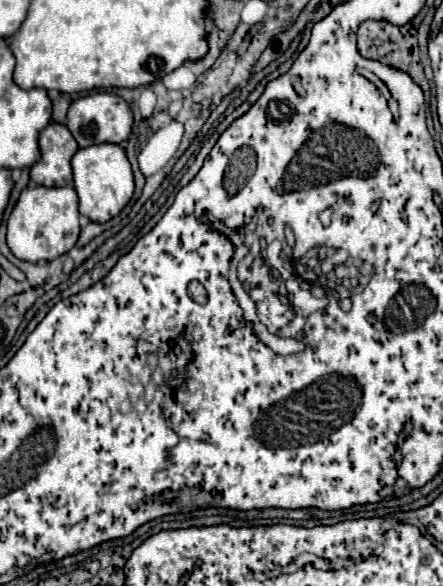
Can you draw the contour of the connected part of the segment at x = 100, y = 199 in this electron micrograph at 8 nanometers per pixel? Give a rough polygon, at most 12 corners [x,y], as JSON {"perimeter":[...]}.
{"perimeter":[[120,144],[80,148],[72,178],[80,214],[114,218],[134,194]]}

